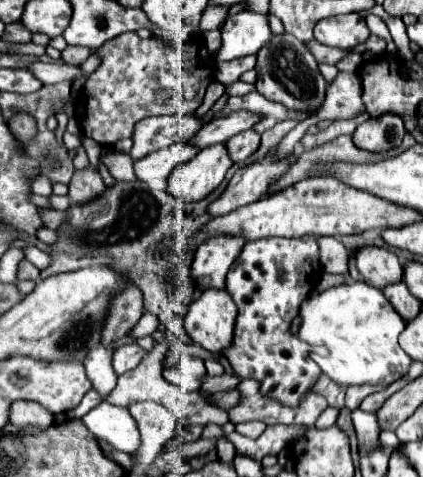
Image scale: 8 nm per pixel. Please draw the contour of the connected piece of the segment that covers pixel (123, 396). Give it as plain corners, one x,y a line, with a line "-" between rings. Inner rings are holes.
167,339
155,341
155,347
151,351
147,351
147,355
139,363
139,367
135,367
133,371
129,371
117,379
117,387
111,391
107,401
113,405
121,405
121,407
127,407
133,401
155,401
155,403
161,403
163,407
167,407
179,423
185,423
185,425
207,425
207,423
225,425
229,421
229,417
225,415
223,409
217,409
217,407
205,403
201,393
187,393
187,391
183,391
183,389
179,389
163,379
163,375
161,375
163,359
167,357
169,347
171,347
171,343

